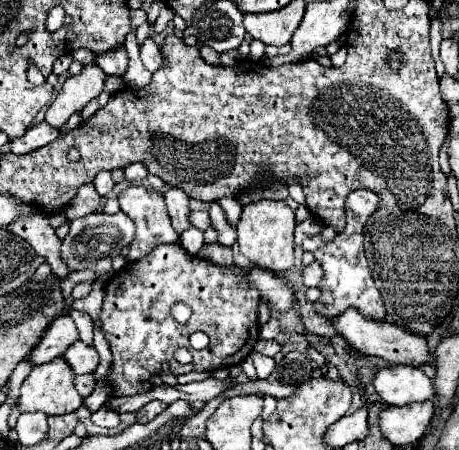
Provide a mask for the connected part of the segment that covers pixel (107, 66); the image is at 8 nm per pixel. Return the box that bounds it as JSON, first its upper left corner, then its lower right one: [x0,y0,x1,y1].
[97,45,129,77]

